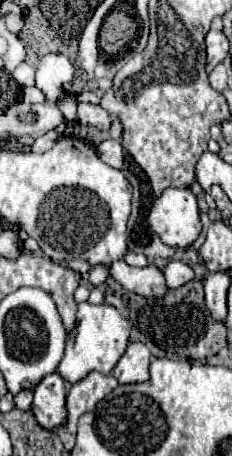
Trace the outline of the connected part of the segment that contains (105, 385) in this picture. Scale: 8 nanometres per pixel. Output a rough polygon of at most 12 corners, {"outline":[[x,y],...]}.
{"outline":[[89,373],[67,395],[75,433],[79,417],[91,411],[115,387],[113,375]]}

